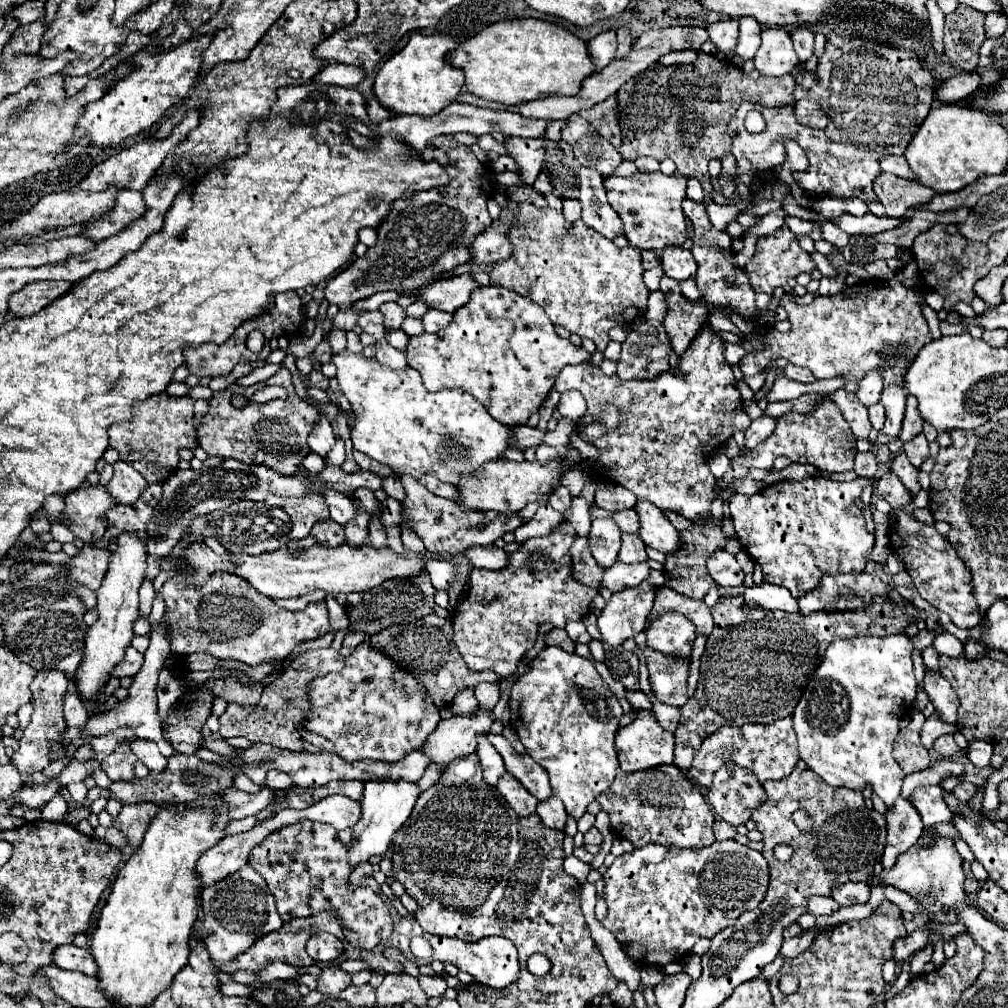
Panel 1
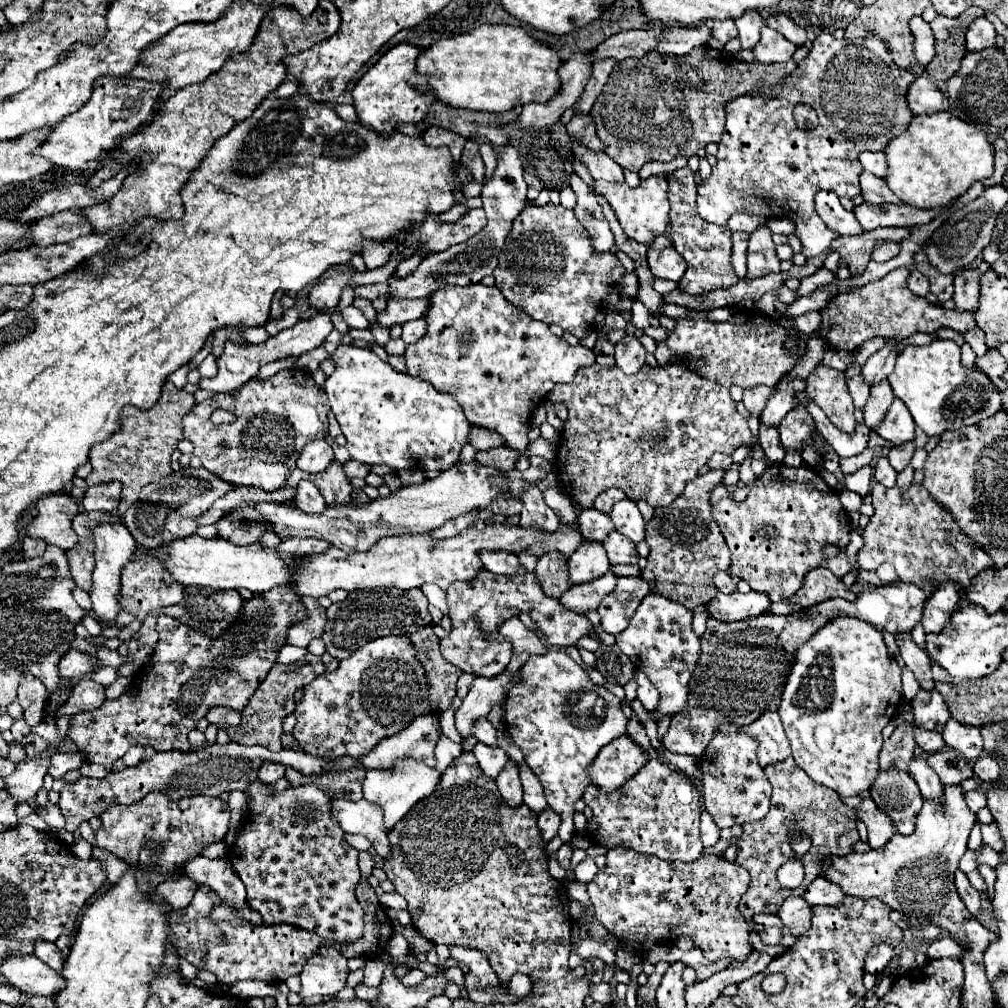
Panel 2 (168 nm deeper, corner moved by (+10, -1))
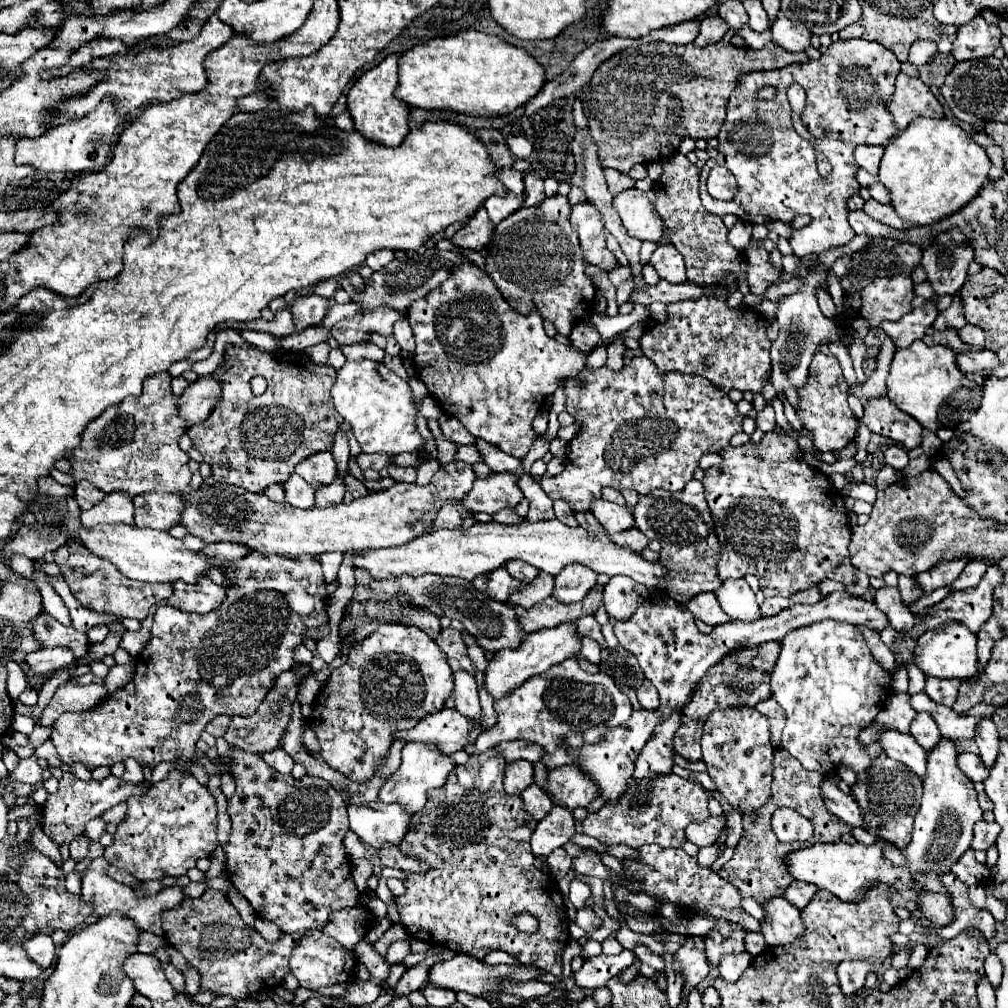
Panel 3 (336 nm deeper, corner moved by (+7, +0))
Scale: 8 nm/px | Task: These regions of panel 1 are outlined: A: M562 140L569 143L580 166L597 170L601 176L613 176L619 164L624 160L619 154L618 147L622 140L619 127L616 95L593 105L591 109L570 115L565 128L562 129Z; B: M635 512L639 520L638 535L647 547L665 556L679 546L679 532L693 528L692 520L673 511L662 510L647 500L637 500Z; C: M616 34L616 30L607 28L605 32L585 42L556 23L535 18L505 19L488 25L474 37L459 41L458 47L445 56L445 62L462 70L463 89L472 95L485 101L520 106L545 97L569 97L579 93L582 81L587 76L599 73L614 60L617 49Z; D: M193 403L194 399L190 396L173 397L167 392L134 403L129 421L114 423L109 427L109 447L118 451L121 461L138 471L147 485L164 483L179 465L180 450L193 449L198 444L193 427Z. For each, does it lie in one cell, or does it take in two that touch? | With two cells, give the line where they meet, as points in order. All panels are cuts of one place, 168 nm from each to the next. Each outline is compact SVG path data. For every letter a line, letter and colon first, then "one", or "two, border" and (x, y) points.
A: two, border (578, 115), (582, 116), (617, 148)
B: two, border (663, 510), (662, 512), (666, 518), (678, 532)
C: two, border (586, 42), (585, 49), (592, 62), (593, 72)
D: one

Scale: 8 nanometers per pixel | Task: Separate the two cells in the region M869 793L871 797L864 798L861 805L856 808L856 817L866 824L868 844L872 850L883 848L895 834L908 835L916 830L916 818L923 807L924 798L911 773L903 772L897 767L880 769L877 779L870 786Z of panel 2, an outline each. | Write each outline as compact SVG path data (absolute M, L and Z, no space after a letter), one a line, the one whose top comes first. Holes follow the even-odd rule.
M897 767L880 769L869 793L875 805L891 818L899 834L908 835L916 830L916 818L924 798L911 773Z
M864 798L861 805L856 808L856 817L860 818L869 834L868 844L872 850L879 850L890 842L891 838L898 834L896 827L892 825L891 818L870 798Z

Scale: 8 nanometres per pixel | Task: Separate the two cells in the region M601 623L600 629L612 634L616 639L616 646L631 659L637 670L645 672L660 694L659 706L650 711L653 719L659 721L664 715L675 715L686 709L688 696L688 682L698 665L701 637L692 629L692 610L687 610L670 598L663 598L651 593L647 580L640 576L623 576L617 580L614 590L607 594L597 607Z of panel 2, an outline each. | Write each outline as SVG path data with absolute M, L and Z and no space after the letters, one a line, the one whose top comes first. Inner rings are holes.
M641 575L620 577L619 580L617 580L614 590L611 594L607 594L607 596L603 598L599 607L596 609L599 616L601 616L600 629L613 636L617 636L617 634L623 632L623 630L627 628L632 615L635 614L640 602L650 593L650 585L648 585L647 580L644 580Z
M650 593L640 602L627 628L615 636L616 646L619 646L619 649L631 659L636 669L645 672L653 685L657 687L660 694L659 706L654 711L650 711L655 721L659 721L664 715L672 716L686 709L688 682L698 665L701 645L701 637L692 629L693 616L692 610L687 610L686 606L682 606L670 598Z

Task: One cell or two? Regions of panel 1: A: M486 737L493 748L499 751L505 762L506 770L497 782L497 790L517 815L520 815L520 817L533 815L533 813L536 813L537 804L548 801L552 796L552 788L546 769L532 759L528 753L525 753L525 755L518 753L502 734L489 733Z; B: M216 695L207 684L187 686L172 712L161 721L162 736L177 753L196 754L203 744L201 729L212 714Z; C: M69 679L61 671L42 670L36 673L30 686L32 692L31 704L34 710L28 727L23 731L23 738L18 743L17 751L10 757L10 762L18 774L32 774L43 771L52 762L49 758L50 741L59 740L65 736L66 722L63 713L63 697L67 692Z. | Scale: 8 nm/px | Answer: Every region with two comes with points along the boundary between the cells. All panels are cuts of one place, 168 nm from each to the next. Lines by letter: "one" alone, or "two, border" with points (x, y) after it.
A: two, border (505, 770), (508, 770), (539, 802)
B: one
C: one

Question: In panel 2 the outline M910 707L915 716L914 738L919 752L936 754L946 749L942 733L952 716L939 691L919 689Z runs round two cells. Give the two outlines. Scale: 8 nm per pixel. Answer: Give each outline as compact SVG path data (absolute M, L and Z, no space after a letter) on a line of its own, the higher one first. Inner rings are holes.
M919 689L910 707L915 716L913 725L929 731L943 733L944 726L952 718L942 695L935 689L931 691Z
M914 727L914 738L919 752L927 752L927 754L936 754L946 749L943 741L942 733L939 731L929 731L923 727Z

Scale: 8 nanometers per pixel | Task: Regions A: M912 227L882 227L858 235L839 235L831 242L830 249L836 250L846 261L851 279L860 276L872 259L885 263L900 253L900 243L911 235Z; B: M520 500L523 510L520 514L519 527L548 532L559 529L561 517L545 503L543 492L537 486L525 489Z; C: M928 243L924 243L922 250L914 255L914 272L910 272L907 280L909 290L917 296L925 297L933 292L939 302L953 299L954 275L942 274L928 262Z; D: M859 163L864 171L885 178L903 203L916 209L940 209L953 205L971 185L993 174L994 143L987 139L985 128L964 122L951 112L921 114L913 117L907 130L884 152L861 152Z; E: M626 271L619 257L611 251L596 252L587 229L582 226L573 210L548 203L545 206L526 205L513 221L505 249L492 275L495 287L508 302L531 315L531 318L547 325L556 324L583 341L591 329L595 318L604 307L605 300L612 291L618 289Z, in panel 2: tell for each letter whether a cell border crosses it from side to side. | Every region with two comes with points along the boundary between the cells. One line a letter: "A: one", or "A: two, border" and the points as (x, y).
A: two, border (899, 243), (888, 239), (880, 240), (871, 250), (872, 258)
B: one
C: two, border (915, 269), (928, 281), (930, 291)
D: two, border (884, 150), (887, 165), (886, 177)
E: one

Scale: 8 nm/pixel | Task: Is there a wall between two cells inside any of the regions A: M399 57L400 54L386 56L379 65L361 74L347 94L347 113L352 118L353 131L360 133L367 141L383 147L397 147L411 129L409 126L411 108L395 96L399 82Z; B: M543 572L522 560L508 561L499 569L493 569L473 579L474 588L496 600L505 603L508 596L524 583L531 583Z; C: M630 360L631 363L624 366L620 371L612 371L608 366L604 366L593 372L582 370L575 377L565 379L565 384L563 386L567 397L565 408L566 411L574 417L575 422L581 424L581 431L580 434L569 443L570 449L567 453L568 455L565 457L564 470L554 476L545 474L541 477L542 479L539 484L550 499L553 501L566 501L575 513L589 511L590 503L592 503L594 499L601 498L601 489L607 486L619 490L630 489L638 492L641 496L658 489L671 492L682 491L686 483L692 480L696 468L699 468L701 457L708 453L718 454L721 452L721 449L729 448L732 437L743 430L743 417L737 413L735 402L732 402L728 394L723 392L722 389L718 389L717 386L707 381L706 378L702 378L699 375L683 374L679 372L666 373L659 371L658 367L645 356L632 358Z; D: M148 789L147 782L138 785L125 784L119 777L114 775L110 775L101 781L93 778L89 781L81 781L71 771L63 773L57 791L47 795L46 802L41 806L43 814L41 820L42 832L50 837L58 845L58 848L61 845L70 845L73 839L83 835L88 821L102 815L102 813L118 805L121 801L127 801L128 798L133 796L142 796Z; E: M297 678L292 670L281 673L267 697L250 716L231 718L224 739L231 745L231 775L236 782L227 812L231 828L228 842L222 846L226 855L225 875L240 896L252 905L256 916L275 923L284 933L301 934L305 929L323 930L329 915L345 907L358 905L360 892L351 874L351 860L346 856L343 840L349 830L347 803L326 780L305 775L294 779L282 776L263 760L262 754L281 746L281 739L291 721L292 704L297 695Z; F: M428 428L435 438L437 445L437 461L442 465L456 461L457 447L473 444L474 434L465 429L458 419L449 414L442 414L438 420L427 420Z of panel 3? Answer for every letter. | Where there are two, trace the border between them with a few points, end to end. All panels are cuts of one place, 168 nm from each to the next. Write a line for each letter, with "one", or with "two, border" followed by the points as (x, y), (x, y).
A: one
B: two, border (505, 566), (512, 576), (523, 583)
C: one
D: one
E: two, border (232, 746), (247, 750), (261, 754)
F: two, border (437, 420), (443, 436), (458, 446)

